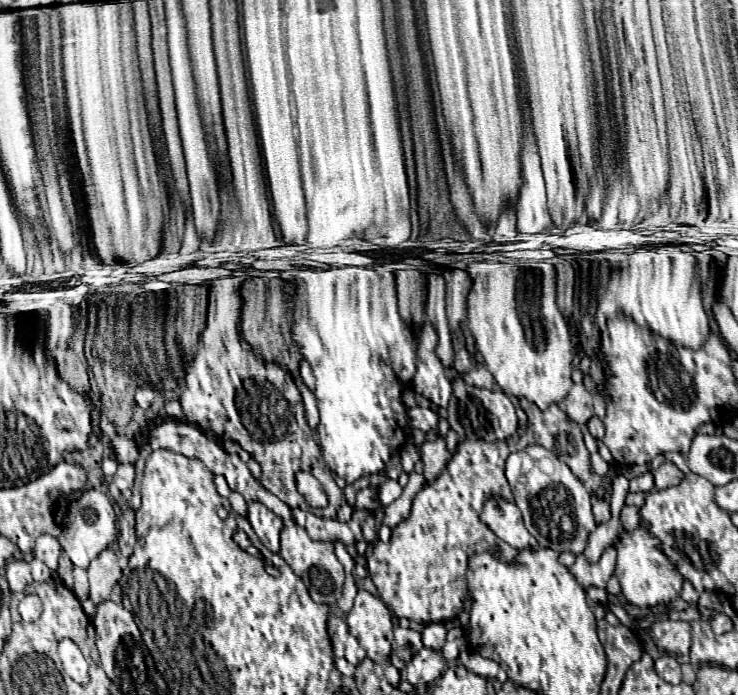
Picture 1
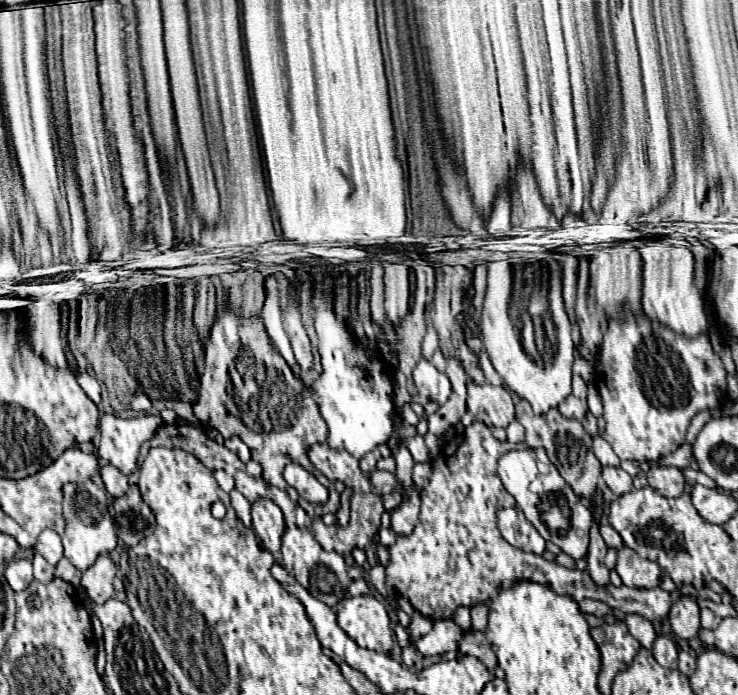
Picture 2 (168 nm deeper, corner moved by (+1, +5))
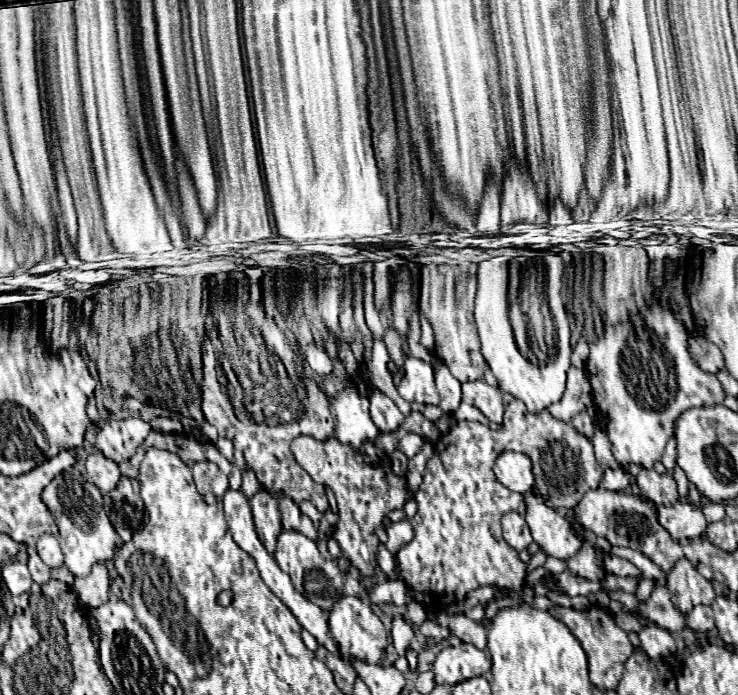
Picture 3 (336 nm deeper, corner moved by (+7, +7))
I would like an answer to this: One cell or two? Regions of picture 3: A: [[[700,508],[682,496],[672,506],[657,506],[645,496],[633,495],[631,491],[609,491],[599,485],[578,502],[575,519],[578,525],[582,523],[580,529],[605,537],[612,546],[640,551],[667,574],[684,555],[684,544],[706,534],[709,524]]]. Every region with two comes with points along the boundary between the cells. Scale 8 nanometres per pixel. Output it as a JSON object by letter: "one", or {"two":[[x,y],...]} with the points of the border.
{"A":{"two":[[657,506],[657,520],[674,539],[683,544]]}}

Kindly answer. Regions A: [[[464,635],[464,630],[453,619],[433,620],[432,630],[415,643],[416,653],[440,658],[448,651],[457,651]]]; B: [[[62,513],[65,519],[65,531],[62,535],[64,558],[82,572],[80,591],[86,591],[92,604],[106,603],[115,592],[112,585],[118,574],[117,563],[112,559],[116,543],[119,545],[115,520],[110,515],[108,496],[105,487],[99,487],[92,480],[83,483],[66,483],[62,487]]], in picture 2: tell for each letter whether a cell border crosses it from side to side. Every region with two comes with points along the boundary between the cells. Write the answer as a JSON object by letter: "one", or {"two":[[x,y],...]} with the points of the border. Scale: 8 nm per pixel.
{"A":"one","B":{"two":[[111,554],[102,554],[82,572]]}}

